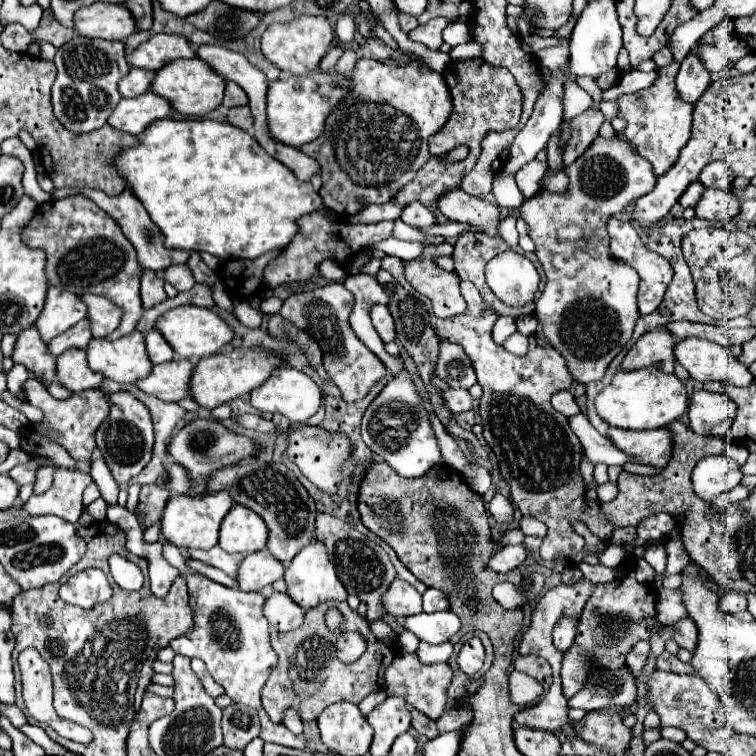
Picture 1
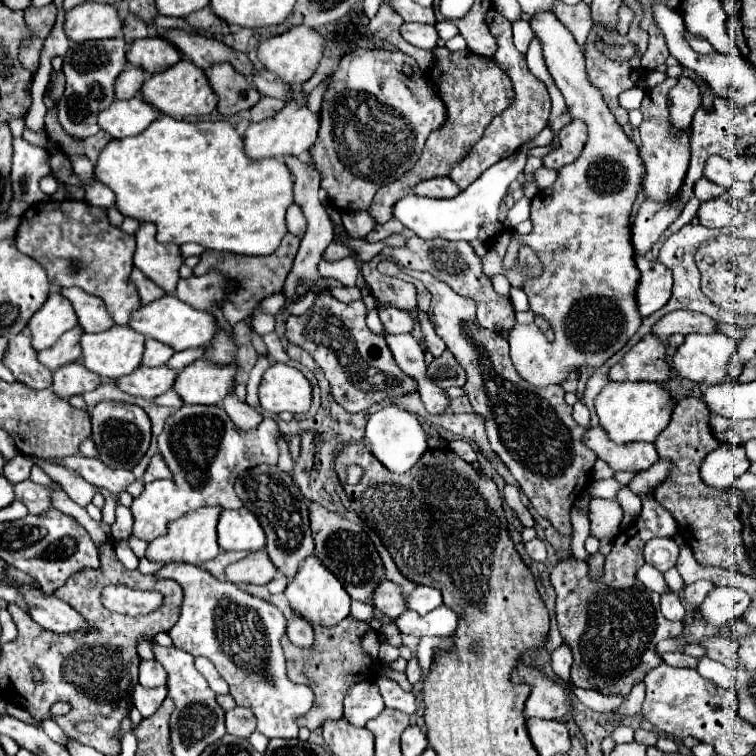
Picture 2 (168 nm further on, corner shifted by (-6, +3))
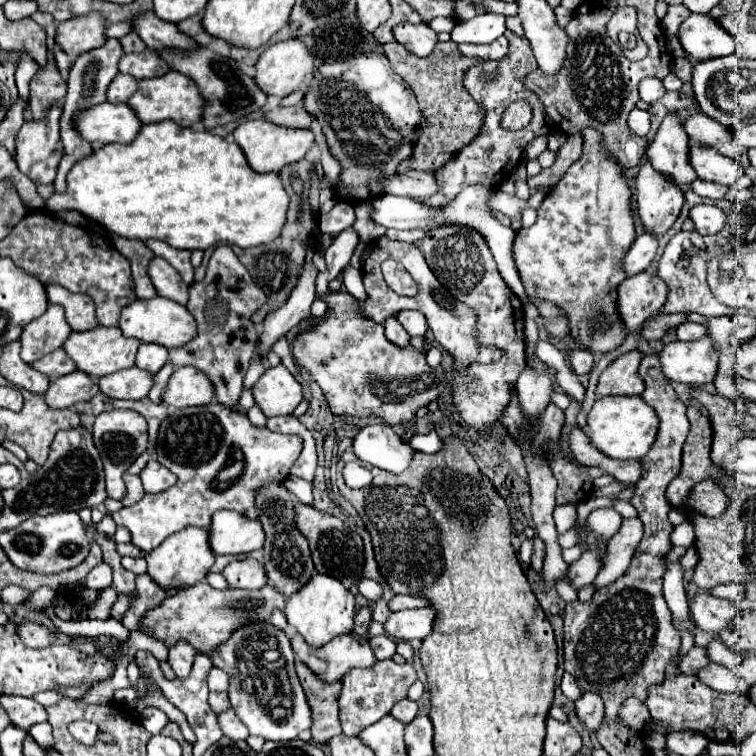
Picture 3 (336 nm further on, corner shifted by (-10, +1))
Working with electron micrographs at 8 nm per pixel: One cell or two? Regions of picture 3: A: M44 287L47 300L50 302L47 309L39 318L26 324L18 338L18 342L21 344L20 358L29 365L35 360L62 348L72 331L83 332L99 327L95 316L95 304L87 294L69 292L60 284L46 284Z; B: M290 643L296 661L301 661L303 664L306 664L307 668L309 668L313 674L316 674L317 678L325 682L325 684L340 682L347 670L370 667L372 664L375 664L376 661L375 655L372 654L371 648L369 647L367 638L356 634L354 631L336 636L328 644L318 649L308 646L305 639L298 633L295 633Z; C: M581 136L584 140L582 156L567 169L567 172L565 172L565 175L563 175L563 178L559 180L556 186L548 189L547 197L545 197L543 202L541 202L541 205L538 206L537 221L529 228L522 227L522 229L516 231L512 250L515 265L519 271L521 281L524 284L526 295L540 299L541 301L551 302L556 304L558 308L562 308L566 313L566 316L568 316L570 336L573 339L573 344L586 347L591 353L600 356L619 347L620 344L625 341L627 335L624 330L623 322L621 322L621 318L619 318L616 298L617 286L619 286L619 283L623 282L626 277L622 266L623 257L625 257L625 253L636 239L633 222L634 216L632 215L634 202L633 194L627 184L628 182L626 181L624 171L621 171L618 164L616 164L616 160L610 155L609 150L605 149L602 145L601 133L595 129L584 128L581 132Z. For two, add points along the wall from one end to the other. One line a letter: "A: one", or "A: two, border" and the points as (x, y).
A: two, border (49, 303), (57, 303), (62, 308), (64, 320), (72, 330)
B: one
C: one

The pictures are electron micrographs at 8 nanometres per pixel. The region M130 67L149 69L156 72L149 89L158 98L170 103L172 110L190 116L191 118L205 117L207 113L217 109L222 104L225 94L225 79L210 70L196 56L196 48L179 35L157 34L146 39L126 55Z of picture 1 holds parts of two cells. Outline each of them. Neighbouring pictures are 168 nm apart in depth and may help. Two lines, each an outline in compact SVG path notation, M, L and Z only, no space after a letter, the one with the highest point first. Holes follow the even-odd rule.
M157 34L135 48L126 60L130 67L159 71L167 63L177 59L196 57L196 48L179 35Z
M196 57L189 59L177 59L164 65L156 71L149 89L158 98L163 98L170 103L172 110L190 116L191 118L205 117L207 113L217 109L222 104L225 94L225 79L210 70L201 59Z

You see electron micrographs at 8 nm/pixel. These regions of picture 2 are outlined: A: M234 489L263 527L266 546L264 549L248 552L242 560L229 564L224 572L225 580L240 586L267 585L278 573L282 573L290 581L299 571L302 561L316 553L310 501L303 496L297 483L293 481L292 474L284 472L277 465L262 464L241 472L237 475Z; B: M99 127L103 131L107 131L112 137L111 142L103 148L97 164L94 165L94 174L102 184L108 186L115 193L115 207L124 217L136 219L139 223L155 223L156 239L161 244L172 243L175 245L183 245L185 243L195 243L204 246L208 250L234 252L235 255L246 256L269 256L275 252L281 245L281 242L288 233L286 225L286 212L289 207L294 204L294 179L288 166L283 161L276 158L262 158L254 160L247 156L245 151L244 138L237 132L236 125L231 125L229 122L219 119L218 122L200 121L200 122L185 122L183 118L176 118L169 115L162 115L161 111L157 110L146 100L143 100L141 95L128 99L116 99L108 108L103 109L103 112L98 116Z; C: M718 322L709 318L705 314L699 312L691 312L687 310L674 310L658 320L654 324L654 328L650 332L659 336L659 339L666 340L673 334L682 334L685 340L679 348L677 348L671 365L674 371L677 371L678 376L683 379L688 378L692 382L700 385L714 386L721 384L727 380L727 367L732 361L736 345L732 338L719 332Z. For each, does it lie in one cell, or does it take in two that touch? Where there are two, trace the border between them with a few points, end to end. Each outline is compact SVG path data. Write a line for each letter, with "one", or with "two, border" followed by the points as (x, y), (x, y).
A: two, border (264, 549), (270, 561), (278, 572)
B: two, border (162, 115), (159, 115), (139, 133), (112, 139)
C: two, border (718, 332), (694, 332), (685, 336)

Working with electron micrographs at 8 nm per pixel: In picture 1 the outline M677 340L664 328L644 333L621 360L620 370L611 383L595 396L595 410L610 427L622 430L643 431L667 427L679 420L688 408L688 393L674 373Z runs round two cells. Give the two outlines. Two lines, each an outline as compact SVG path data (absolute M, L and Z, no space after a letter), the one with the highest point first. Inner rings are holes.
M664 328L644 333L621 360L620 370L635 371L656 367L666 374L674 373L676 357L674 348L677 340Z
M656 367L635 371L615 372L611 383L595 396L595 410L610 427L622 430L643 431L667 427L679 420L688 408L688 393L675 374L666 374Z

